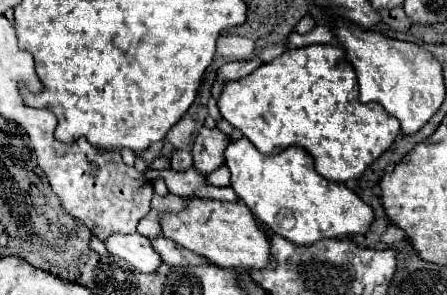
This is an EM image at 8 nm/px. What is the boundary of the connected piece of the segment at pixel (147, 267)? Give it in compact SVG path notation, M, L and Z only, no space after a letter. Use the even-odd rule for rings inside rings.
M113 233L103 243L111 255L129 261L141 273L155 273L161 265L161 257L155 253L149 239L139 233Z

